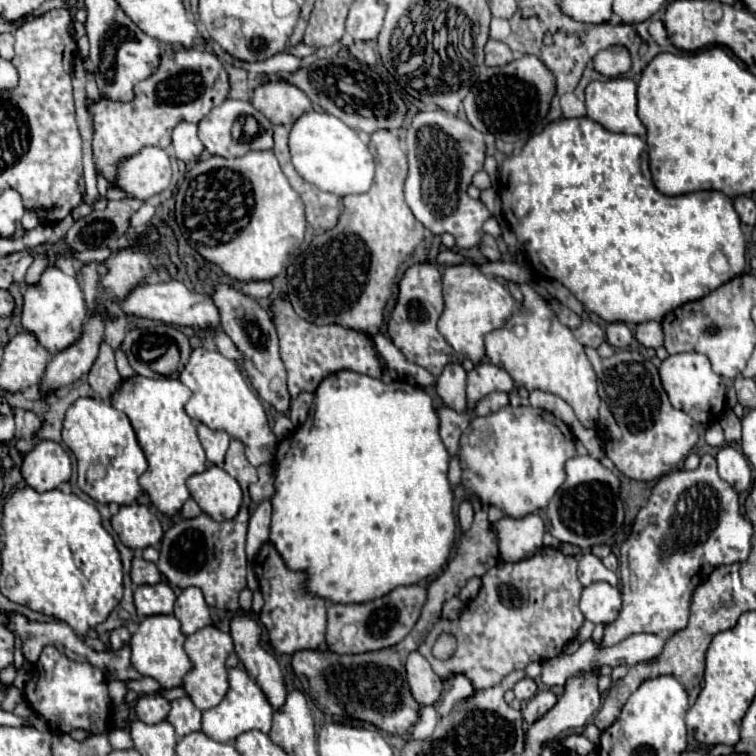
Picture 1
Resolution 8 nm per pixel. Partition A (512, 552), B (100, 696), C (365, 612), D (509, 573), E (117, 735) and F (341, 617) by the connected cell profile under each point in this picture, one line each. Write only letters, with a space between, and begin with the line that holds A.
A
B
C F
D
E

